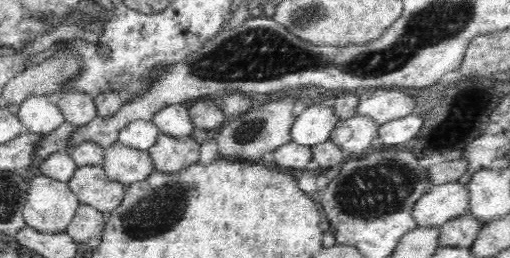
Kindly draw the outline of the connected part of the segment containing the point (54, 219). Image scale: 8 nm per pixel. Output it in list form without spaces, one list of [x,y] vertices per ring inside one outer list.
[[[40,175],[28,186],[22,213],[26,226],[42,233],[60,233],[69,226],[80,205],[68,182]]]

